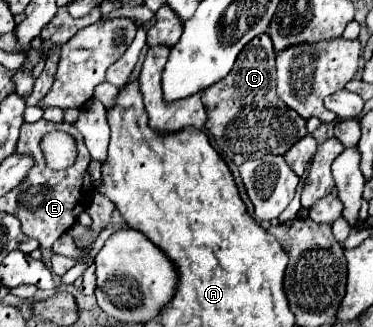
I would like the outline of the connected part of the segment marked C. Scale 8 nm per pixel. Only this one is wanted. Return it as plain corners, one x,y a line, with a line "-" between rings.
267,33
251,39
239,53
229,75
203,91
203,105
207,109
205,127
235,165
267,153
285,155
287,149
307,135
305,119
291,111
275,93
275,49

